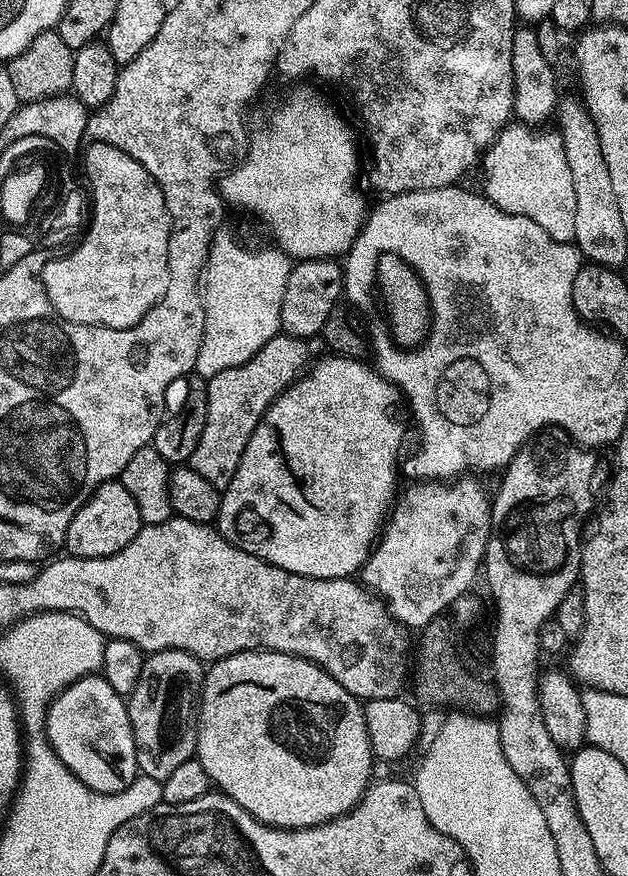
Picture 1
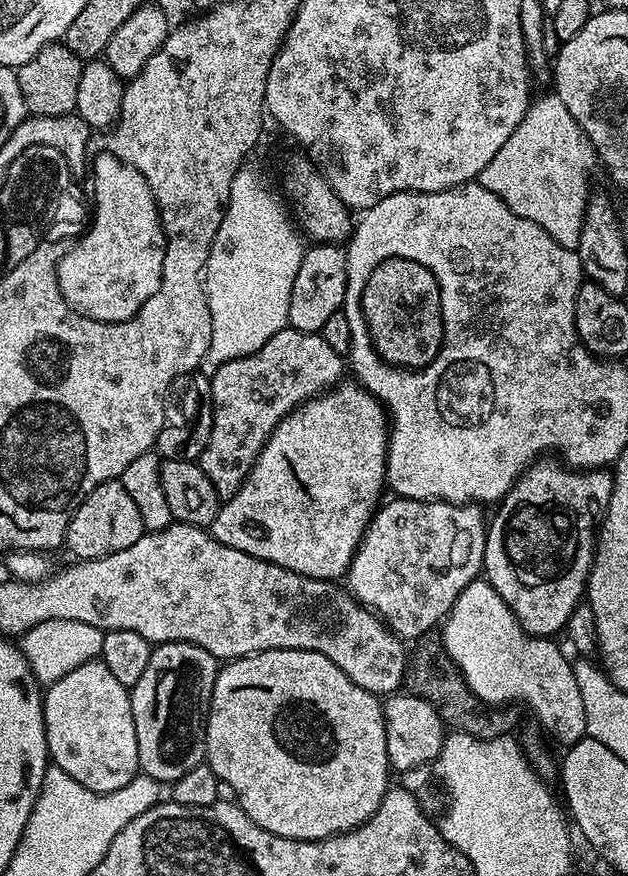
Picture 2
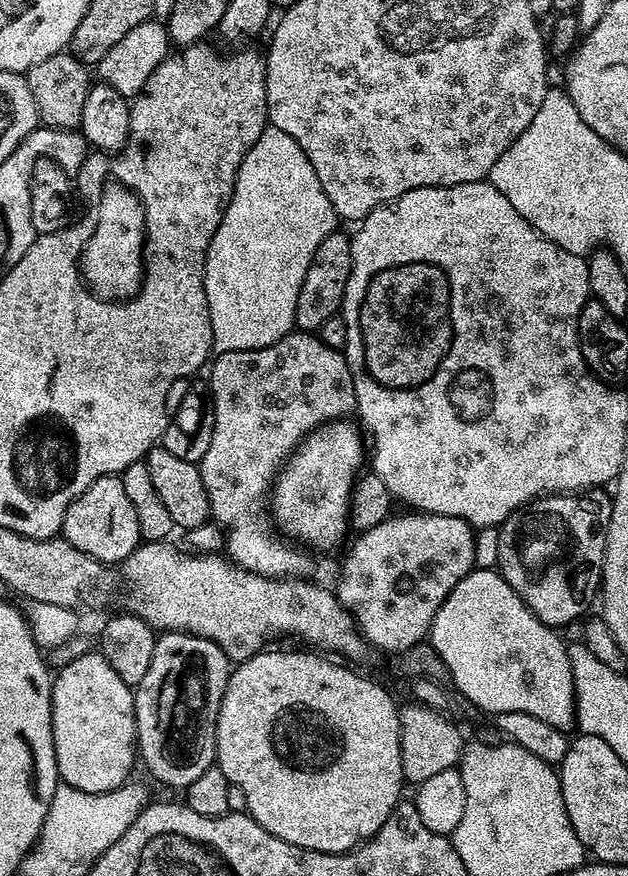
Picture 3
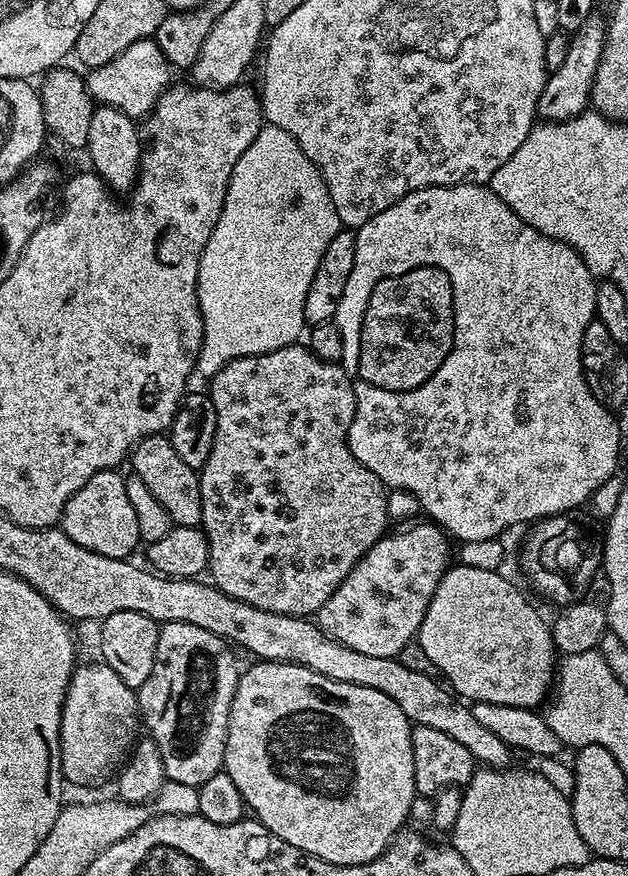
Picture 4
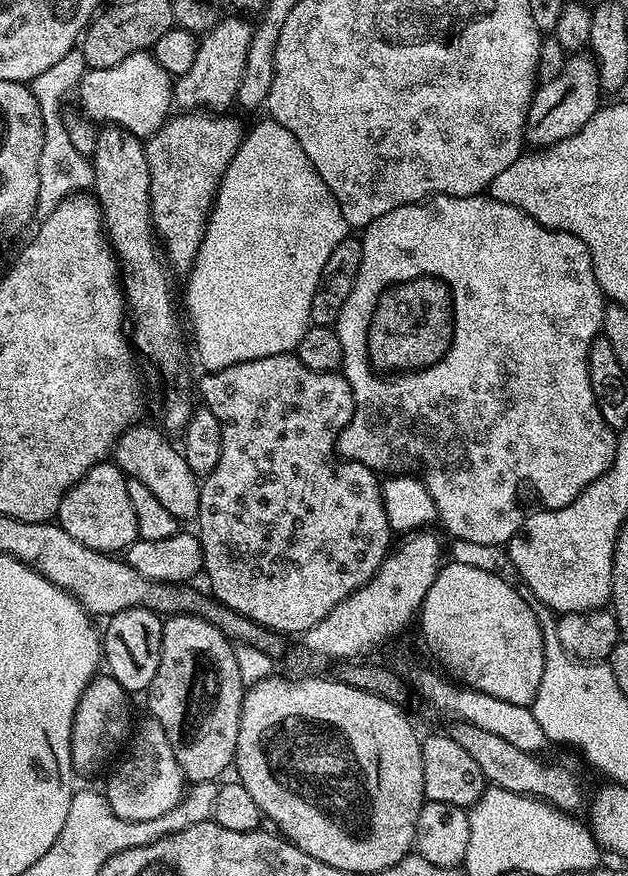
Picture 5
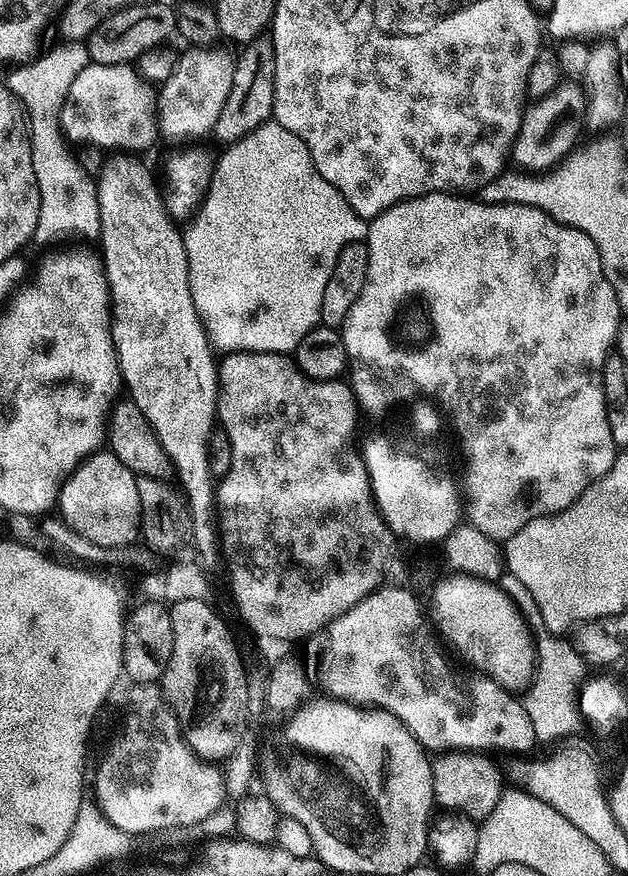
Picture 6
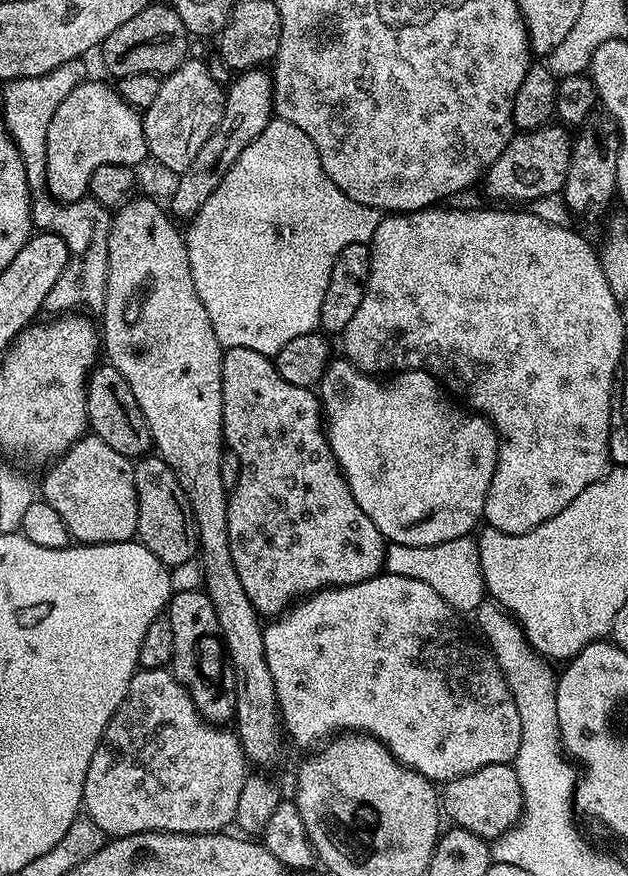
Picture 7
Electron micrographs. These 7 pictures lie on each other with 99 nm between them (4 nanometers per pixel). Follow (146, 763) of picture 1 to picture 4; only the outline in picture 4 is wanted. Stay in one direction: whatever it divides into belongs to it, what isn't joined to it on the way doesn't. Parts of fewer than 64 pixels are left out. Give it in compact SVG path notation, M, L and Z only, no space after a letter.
M170 622L159 629L154 667L150 670L150 678L146 678L138 690L138 716L143 727L144 724L148 727L147 735L158 746L168 780L199 788L206 778L214 778L214 774L222 771L230 706L241 674L241 669L236 668L235 654L227 640L210 634L210 630L202 630L202 626Z

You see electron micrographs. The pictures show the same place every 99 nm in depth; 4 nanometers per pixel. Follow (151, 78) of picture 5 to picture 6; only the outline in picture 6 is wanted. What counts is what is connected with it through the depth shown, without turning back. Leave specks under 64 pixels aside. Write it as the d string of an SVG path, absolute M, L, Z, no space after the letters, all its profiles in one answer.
M89 62L86 70L74 78L70 85L70 94L60 111L60 131L65 141L72 140L79 146L91 146L101 150L109 150L116 154L141 154L158 140L156 126L157 93L151 85L139 78L137 69L132 64L94 64Z

